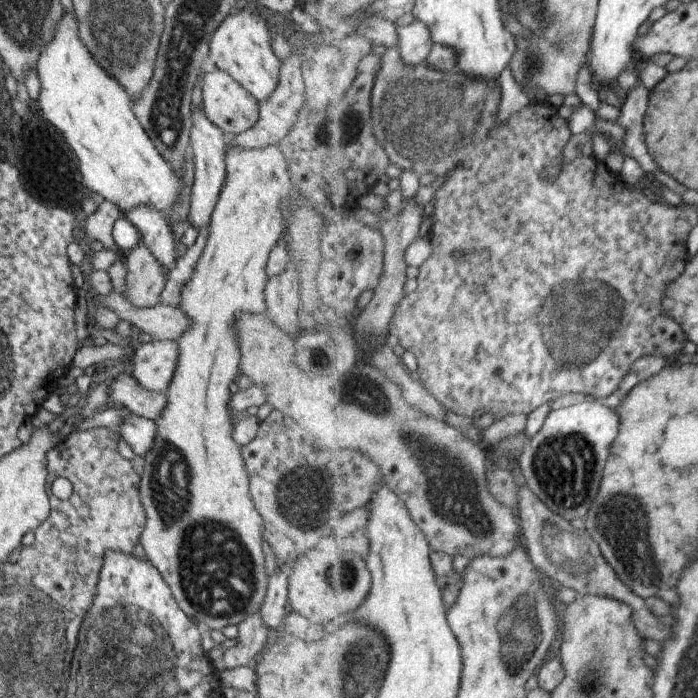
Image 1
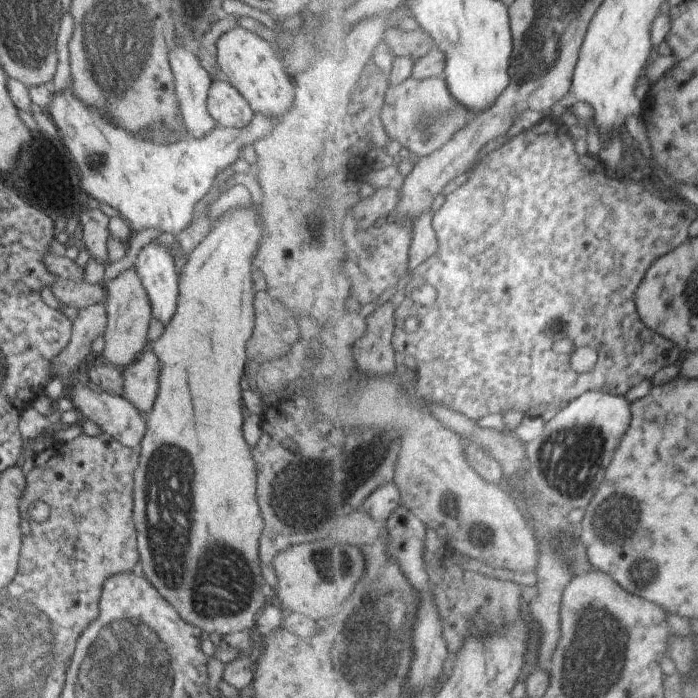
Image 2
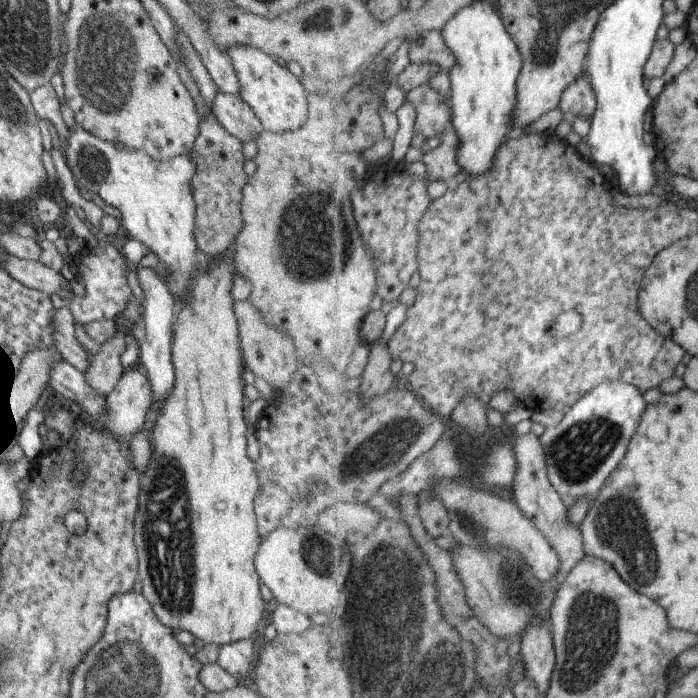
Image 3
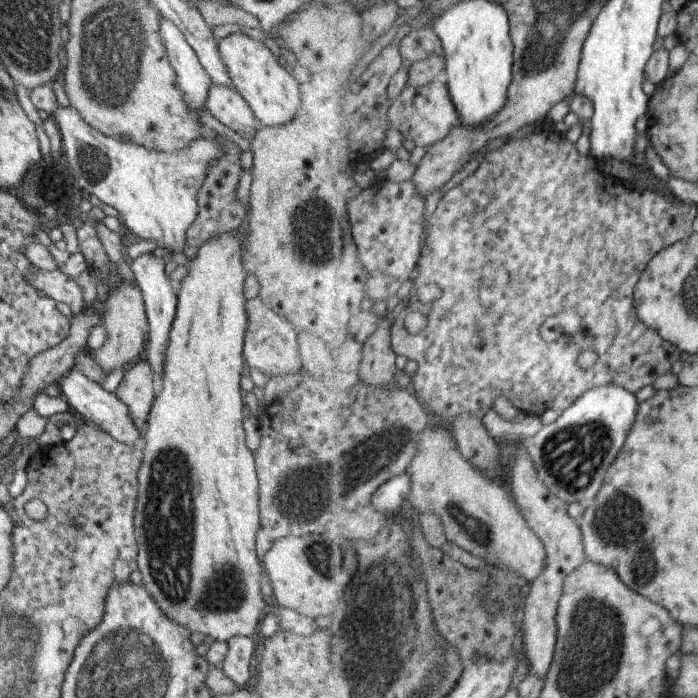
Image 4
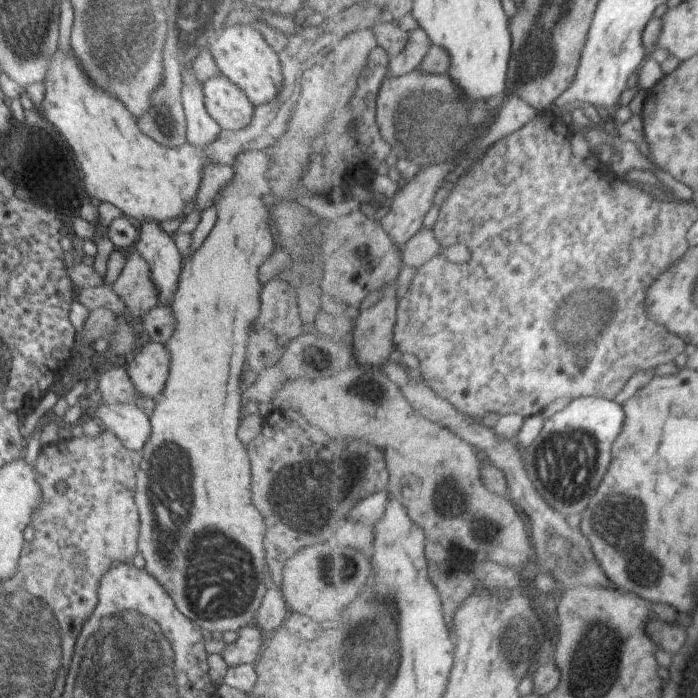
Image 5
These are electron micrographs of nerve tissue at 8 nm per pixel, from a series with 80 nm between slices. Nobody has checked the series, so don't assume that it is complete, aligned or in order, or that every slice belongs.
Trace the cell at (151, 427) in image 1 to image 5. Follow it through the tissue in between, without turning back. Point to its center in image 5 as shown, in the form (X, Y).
(131, 425)

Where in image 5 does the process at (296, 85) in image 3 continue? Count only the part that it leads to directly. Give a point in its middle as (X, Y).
(241, 55)

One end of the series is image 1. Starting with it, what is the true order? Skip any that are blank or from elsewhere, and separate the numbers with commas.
1, 5, 2, 4, 3

